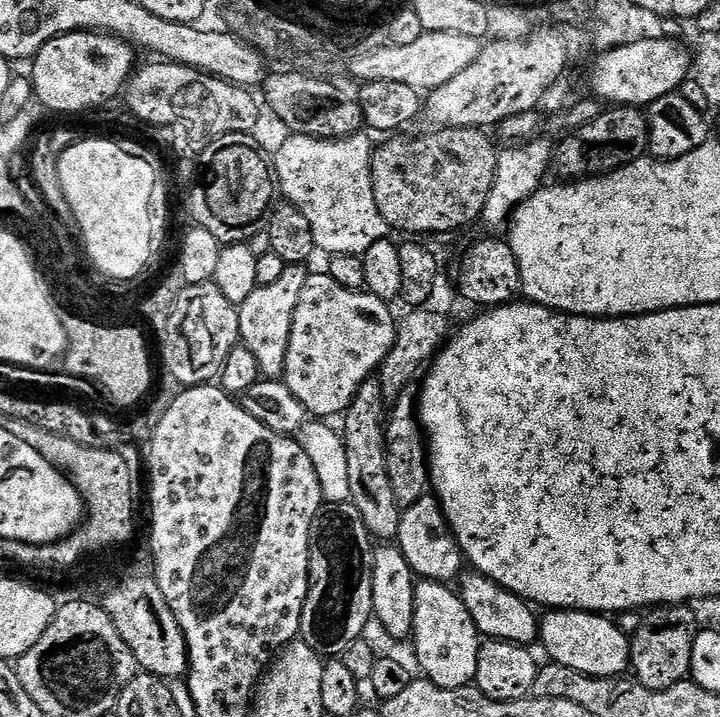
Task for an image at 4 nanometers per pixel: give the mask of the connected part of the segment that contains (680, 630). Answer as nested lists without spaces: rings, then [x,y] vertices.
[[[663,605],[645,613],[647,624],[633,633],[630,643],[632,645],[633,673],[636,672],[637,681],[655,692],[670,692],[675,685],[683,683],[690,675],[692,669],[693,642],[698,631],[695,611],[689,605]]]

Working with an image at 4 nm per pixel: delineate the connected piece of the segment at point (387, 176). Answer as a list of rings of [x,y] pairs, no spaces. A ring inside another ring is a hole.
[[[443,128],[426,132],[417,139],[396,138],[384,149],[381,147],[377,166],[372,169],[372,178],[375,181],[377,206],[385,222],[393,229],[421,232],[419,235],[424,238],[431,237],[431,232],[456,232],[467,224],[476,224],[481,219],[496,178],[498,151],[487,134],[479,128]]]

